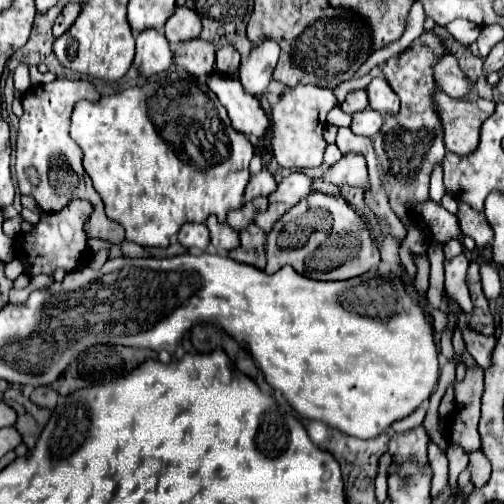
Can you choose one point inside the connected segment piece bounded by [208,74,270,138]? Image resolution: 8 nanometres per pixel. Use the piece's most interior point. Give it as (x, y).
(247, 116)

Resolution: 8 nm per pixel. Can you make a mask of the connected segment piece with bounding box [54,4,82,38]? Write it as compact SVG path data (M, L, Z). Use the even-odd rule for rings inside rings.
M68 4L68 6L64 6L64 10L60 12L60 16L58 16L56 22L54 22L54 36L56 36L56 38L62 36L62 34L74 24L74 20L76 20L78 14L80 14L80 10L82 10L80 4Z

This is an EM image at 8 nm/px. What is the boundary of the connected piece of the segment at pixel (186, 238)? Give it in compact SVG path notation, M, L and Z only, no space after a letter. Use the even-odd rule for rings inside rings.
M184 224L178 232L178 242L184 248L198 248L198 250L206 250L210 244L210 234L206 224Z

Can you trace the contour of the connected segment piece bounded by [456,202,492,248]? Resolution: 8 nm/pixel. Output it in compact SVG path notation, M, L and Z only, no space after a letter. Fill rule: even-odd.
M460 202L460 210L458 210L458 220L460 220L460 228L464 236L472 236L476 240L478 248L486 248L492 242L492 228L486 222L486 216L482 216L480 212L472 210L468 204Z

